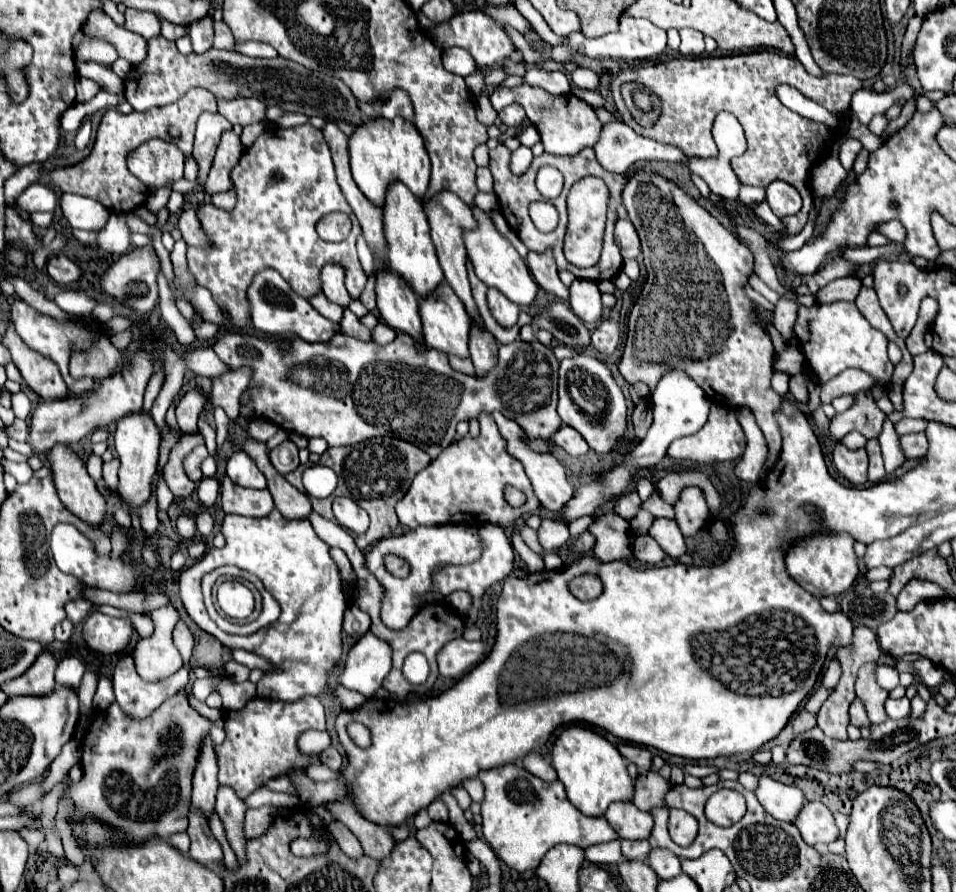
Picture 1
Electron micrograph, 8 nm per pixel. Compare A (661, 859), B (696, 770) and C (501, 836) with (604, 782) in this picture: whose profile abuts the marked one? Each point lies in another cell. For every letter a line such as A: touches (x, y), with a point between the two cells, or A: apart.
A: apart
B: apart
C: touches (574, 805)

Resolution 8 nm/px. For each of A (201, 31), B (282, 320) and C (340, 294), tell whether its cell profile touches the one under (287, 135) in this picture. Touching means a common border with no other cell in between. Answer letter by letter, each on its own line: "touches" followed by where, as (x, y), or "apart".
A: apart
B: touches (282, 278)
C: touches (344, 277)

